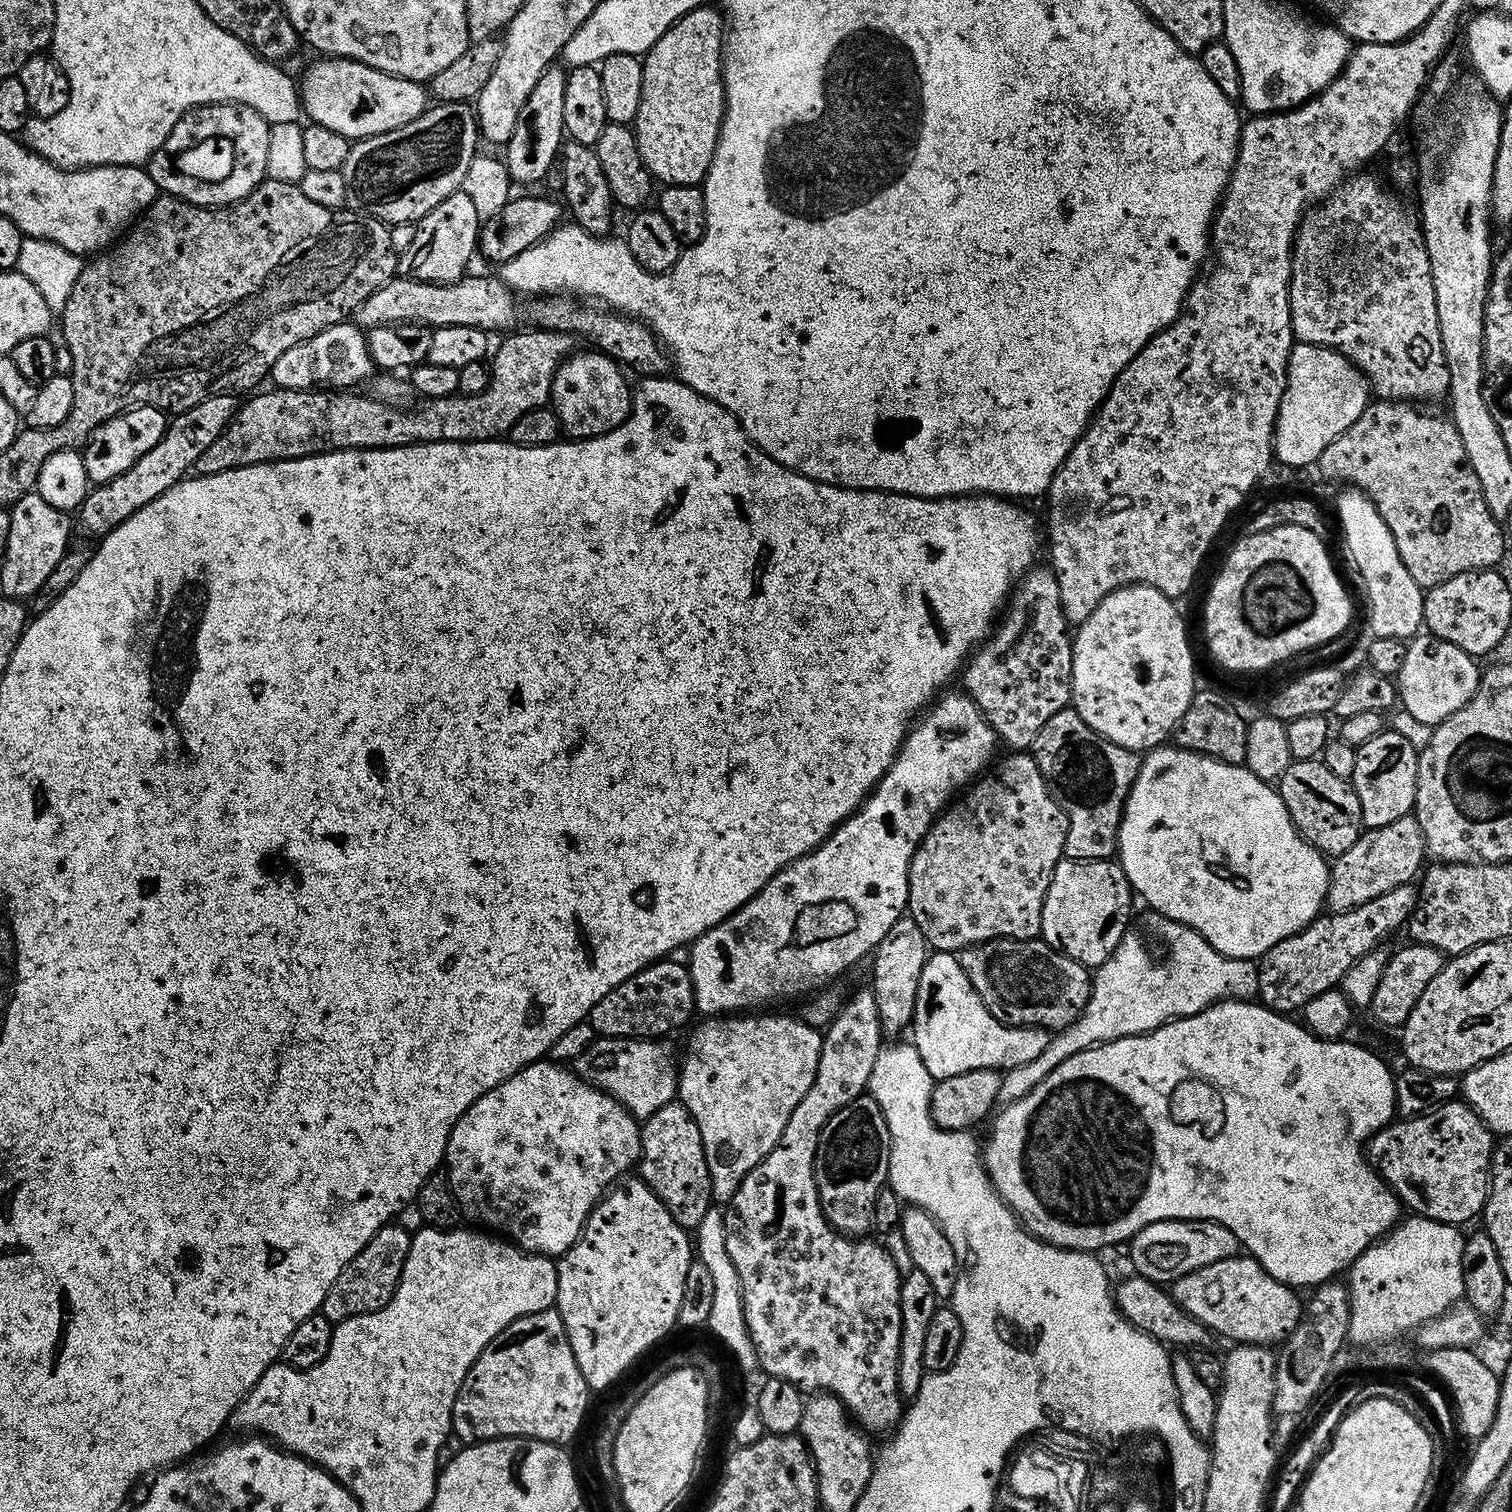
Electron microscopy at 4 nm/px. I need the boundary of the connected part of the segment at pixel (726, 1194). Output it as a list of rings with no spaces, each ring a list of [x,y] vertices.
[[[748,1014],[743,1018],[708,1018],[704,1025],[692,1036],[688,1044],[688,1057],[684,1060],[684,1068],[679,1069],[679,1103],[690,1110],[690,1114],[698,1122],[698,1130],[702,1130],[702,1142],[706,1150],[706,1162],[712,1179],[711,1195],[716,1196],[724,1202],[732,1201],[738,1194],[742,1182],[760,1163],[778,1146],[782,1134],[786,1134],[786,1126],[790,1126],[790,1114],[798,1110],[798,1102],[810,1094],[815,1086],[816,1076],[819,1074],[820,1052],[823,1050],[823,1039],[821,1033],[811,1023],[795,1020],[792,1016],[764,1016],[768,1014]]]

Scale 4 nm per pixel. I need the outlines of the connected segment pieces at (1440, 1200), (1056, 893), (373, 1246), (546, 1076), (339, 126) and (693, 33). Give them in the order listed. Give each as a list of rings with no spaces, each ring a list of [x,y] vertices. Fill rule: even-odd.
[[[1448,1102],[1448,1112],[1444,1112],[1444,1116],[1440,1116],[1440,1120],[1436,1120],[1436,1124],[1414,1124],[1410,1118],[1401,1122],[1393,1123],[1391,1126],[1383,1128],[1377,1132],[1370,1141],[1370,1160],[1378,1169],[1383,1181],[1396,1193],[1401,1205],[1405,1209],[1408,1208],[1409,1213],[1415,1214],[1417,1217],[1426,1220],[1439,1220],[1442,1224],[1455,1225],[1456,1220],[1472,1220],[1481,1215],[1484,1211],[1484,1205],[1488,1202],[1488,1193],[1490,1191],[1490,1165],[1494,1155],[1494,1139],[1493,1133],[1490,1131],[1487,1124],[1484,1123],[1481,1117],[1477,1116],[1476,1109],[1468,1107],[1464,1102]]]
[[[1061,860],[1056,873],[1052,875],[1052,885],[1044,899],[1044,913],[1041,916],[1041,939],[1056,952],[1063,952],[1072,960],[1095,970],[1101,968],[1116,952],[1130,930],[1128,919],[1132,916],[1132,900],[1134,893],[1128,883],[1124,869],[1112,860]]]
[[[399,1226],[383,1228],[381,1232],[368,1243],[366,1250],[350,1262],[342,1270],[338,1282],[330,1290],[322,1309],[323,1315],[333,1322],[349,1320],[366,1312],[376,1312],[392,1299],[396,1285],[400,1283],[400,1275],[404,1269],[406,1258],[410,1254],[412,1236],[406,1229]]]
[[[537,1062],[529,1064],[527,1068],[511,1076],[506,1083],[500,1084],[494,1090],[490,1090],[479,1102],[456,1121],[456,1126],[452,1130],[452,1137],[448,1143],[448,1154],[446,1157],[446,1179],[452,1185],[452,1192],[456,1195],[457,1205],[464,1208],[476,1220],[481,1220],[484,1224],[489,1224],[492,1228],[501,1228],[504,1232],[524,1232],[530,1238],[529,1251],[534,1254],[547,1256],[549,1258],[559,1258],[564,1253],[569,1252],[580,1239],[584,1226],[591,1216],[593,1208],[601,1199],[600,1188],[608,1184],[604,1176],[600,1176],[611,1166],[616,1172],[624,1172],[637,1159],[642,1156],[642,1145],[640,1142],[641,1125],[636,1116],[628,1111],[620,1101],[613,1099],[607,1092],[593,1086],[589,1081],[581,1079],[575,1071],[561,1066],[555,1062]]]
[[[324,58],[319,61],[321,64],[316,64],[304,76],[304,84],[302,80],[302,103],[307,119],[313,125],[324,127],[334,134],[344,136],[349,142],[359,142],[362,140],[369,140],[371,136],[385,136],[394,130],[402,130],[406,126],[410,126],[416,121],[419,116],[424,115],[426,105],[424,105],[424,92],[426,96],[426,88],[423,83],[414,80],[404,80],[400,76],[387,76],[385,72],[376,72],[372,68],[367,68],[364,64],[357,64],[351,60],[337,60],[335,58]]]
[[[707,6],[690,13],[642,60],[642,102],[634,121],[634,135],[645,168],[664,186],[703,185],[716,153],[716,144],[720,141],[720,125],[724,122],[722,105],[726,100],[724,72],[720,68],[720,39],[724,32],[720,29],[719,18],[711,10]]]

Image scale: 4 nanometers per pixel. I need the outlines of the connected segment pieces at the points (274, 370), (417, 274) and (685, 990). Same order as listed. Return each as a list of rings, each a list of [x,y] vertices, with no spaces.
[[[345,322],[319,332],[312,339],[288,350],[270,369],[270,381],[279,391],[289,392],[311,391],[326,385],[338,390],[353,389],[372,380],[377,372],[376,360],[368,349],[365,329],[355,328],[352,322]]]
[[[457,194],[446,198],[442,206],[420,221],[413,245],[399,257],[399,267],[412,268],[410,276],[413,280],[423,280],[429,284],[457,284],[469,271],[468,263],[472,255],[477,255],[481,227],[482,217],[475,210],[470,197]]]
[[[657,962],[645,968],[592,1007],[590,1023],[597,1037],[668,1034],[675,1024],[684,1024],[694,1016],[693,975],[685,965],[668,963],[672,962]]]

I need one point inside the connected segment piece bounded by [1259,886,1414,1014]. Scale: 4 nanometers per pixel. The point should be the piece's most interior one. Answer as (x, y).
(1295, 973)

